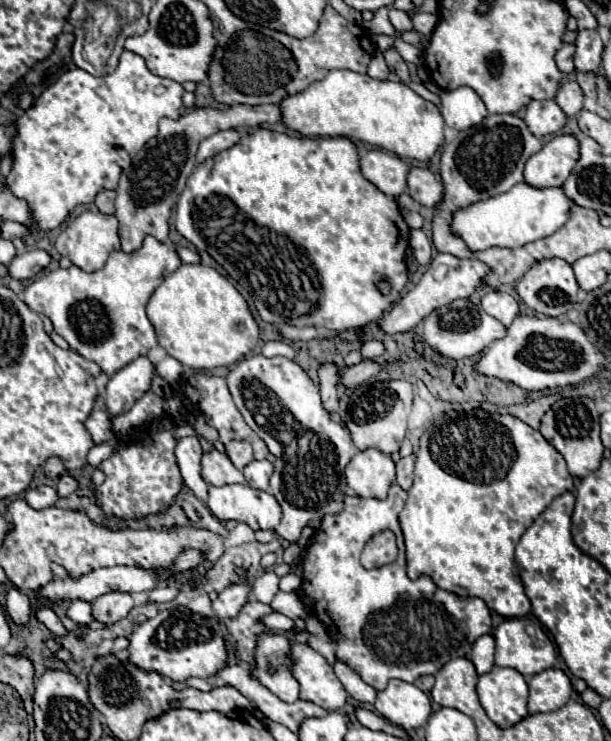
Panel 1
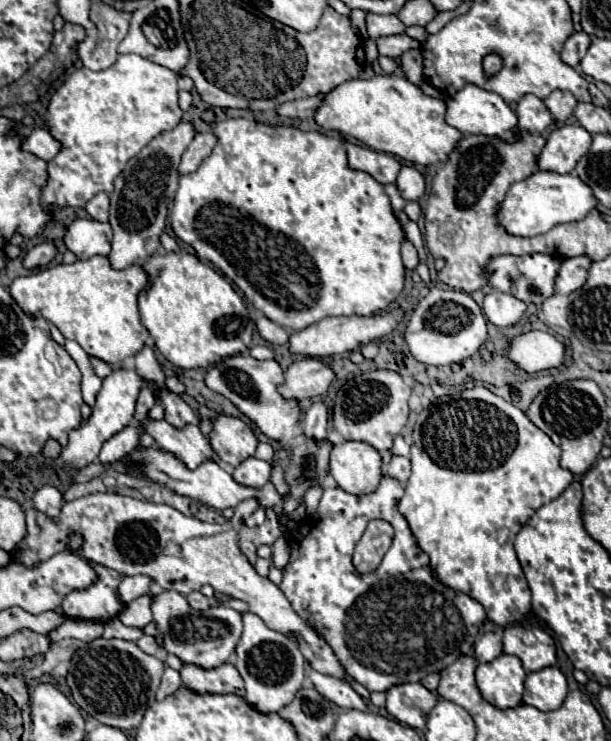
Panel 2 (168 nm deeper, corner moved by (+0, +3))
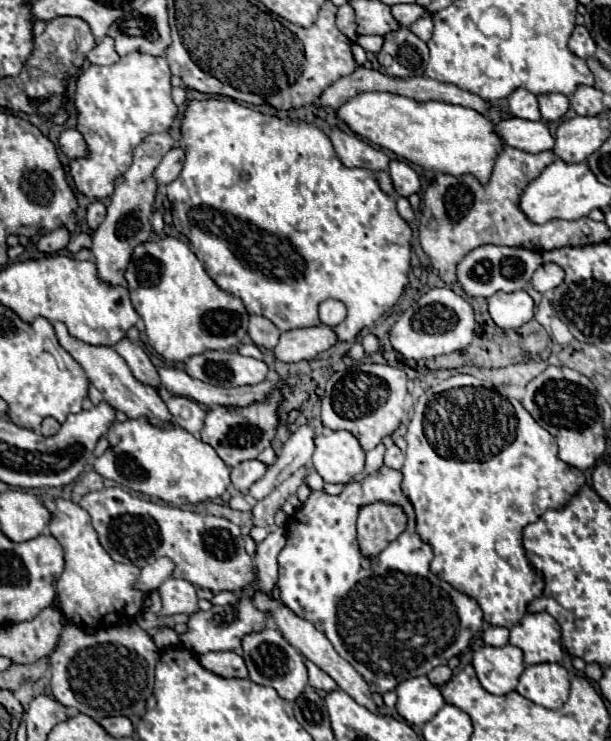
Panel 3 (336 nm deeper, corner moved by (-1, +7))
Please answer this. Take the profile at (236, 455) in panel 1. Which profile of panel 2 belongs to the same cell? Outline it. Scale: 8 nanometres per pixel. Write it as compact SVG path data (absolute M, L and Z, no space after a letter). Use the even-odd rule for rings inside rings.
M221 415L215 419L209 443L217 451L221 461L225 461L231 467L237 467L245 459L253 457L257 447L257 437L245 421Z

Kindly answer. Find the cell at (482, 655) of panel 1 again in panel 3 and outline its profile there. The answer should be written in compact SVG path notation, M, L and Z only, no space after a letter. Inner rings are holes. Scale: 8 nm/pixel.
M488 627L482 635L486 645L492 647L504 647L508 643L508 629L506 627Z

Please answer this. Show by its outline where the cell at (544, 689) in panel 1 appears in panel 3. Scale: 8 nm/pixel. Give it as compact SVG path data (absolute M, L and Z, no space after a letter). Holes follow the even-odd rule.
M558 663L528 665L520 675L516 691L536 705L546 709L560 709L570 693L568 671Z

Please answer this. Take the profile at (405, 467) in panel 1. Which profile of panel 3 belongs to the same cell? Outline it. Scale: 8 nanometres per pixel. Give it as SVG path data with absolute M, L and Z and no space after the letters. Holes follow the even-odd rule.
M390 445L384 455L384 465L392 469L400 469L404 465L404 453L396 445Z

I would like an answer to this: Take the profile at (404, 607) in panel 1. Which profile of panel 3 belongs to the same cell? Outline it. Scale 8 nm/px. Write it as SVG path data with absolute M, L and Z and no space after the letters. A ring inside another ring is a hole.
M380 467L376 473L364 477L362 481L346 483L338 495L312 491L302 509L298 509L288 519L290 525L286 527L286 545L278 553L278 587L284 605L290 607L298 617L310 621L318 631L322 631L338 655L344 657L364 677L370 689L380 695L394 691L396 685L406 679L426 675L436 665L444 665L450 657L466 649L474 633L482 627L482 611L478 603L430 573L428 565L432 561L432 547L418 537L414 527L414 509L402 495L400 483L400 471ZM378 499L402 505L408 513L408 525L404 533L392 541L376 559L366 559L356 541L356 513L362 505L374 503Z

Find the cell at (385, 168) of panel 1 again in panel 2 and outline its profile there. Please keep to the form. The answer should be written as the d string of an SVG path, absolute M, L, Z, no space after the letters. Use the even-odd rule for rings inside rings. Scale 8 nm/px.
M347 143L347 155L349 165L353 169L369 173L377 183L389 185L397 181L397 171L401 169L401 163L393 155L379 153L369 147L359 147L353 143Z

